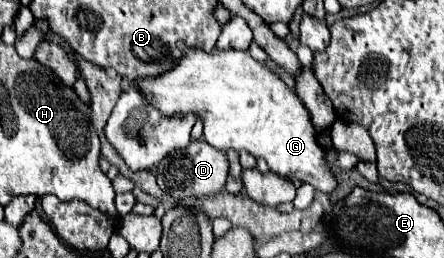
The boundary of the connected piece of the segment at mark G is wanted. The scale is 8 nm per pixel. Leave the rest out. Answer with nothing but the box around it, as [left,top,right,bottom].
[138,47,338,195]

